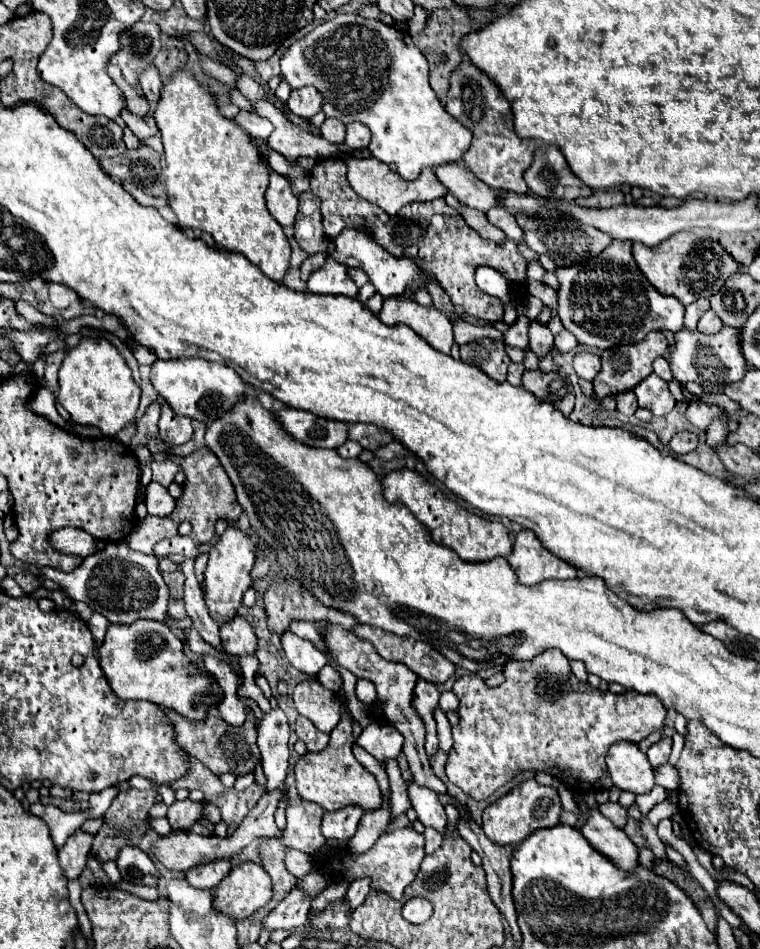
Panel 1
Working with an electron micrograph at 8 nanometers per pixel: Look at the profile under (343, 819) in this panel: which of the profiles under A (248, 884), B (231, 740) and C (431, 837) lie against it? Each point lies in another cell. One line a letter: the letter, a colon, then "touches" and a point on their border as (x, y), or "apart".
A: apart
B: apart
C: apart

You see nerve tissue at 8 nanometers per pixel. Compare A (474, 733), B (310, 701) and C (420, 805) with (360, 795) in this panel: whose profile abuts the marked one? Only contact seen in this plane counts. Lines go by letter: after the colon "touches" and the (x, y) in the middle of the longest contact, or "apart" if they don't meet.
A: apart
B: touches (340, 715)
C: apart

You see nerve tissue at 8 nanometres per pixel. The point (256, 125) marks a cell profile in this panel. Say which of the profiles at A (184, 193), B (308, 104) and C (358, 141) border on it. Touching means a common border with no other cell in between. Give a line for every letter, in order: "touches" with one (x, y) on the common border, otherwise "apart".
A: touches (241, 127)
B: apart
C: apart

